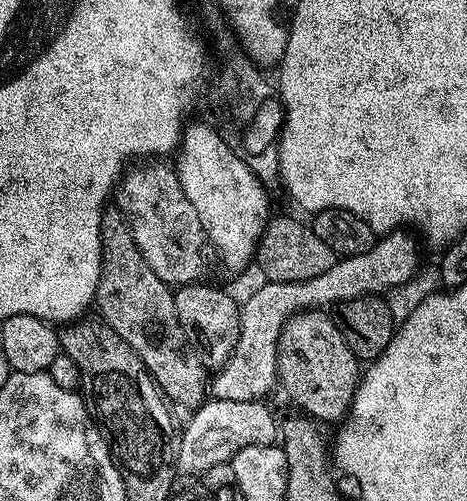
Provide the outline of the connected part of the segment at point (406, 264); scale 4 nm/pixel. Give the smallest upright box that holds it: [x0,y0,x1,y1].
[208,229,420,401]

